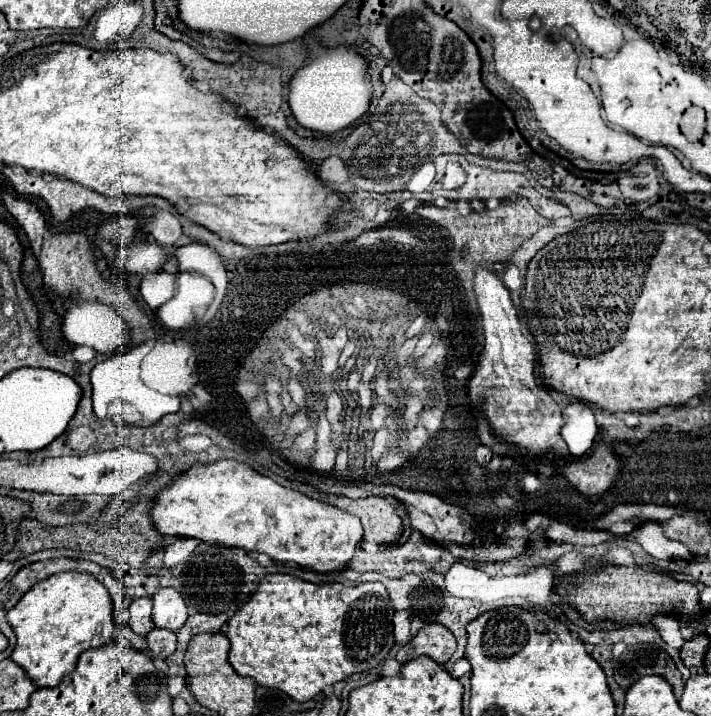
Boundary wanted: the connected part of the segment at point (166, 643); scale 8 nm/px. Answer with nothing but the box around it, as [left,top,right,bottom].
[147,628,177,658]

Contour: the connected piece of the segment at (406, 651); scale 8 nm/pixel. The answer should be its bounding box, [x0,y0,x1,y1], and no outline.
[397,624,455,664]

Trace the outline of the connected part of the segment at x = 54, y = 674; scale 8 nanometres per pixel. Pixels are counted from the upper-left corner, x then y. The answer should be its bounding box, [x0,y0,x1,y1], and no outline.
[7,572,113,688]

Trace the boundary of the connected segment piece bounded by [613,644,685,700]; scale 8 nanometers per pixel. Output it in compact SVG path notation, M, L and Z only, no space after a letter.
M651 644L627 646L627 650L615 660L613 668L615 668L615 680L623 690L627 690L635 682L635 676L657 674L671 684L677 700L683 694L685 682L681 678L681 672L669 658L669 654L657 646Z

